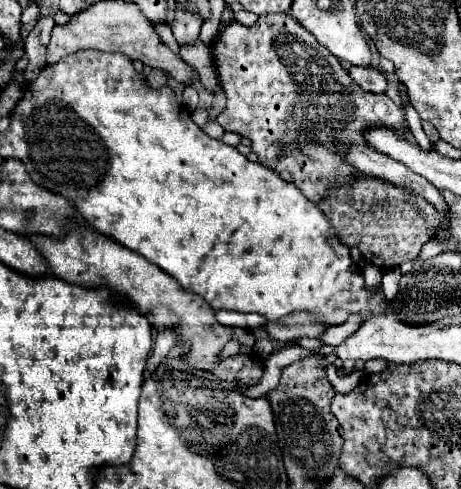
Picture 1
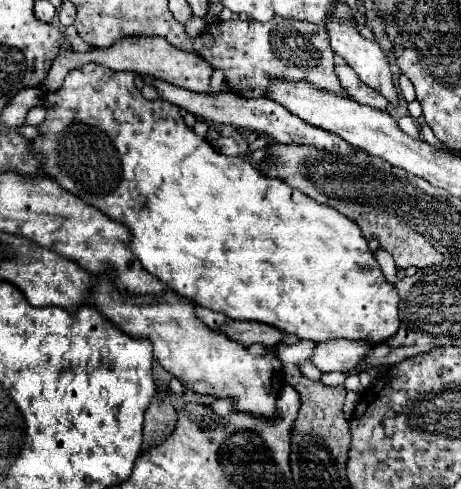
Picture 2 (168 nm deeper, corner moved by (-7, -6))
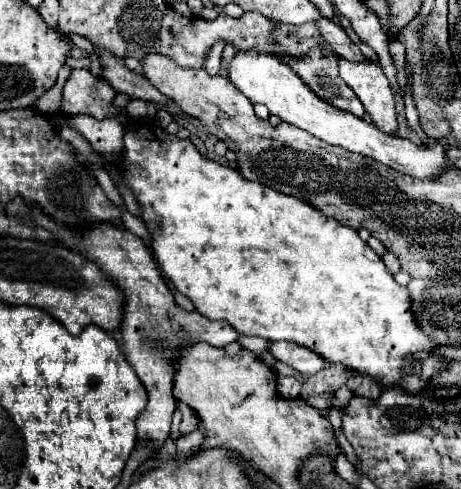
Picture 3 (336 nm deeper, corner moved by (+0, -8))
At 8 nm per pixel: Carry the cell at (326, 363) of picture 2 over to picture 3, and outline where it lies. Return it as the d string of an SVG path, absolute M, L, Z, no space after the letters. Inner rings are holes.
M285 340L269 342L269 352L273 354L275 360L285 362L287 366L301 372L303 376L311 376L313 372L319 372L327 364L315 352L301 348L299 344L293 344L293 342L285 342Z

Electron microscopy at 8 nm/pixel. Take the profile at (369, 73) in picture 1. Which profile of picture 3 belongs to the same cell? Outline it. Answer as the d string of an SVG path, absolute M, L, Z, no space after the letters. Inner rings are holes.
M317 46L299 60L283 60L283 62L303 80L303 84L307 84L327 104L351 112L359 118L365 116L363 104L339 76L335 54L325 56L325 50Z

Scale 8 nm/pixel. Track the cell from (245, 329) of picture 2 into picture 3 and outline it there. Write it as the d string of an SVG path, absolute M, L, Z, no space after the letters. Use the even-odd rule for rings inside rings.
M13 200L7 208L9 216L31 216L41 224L41 228L49 228L57 238L61 238L63 244L67 244L71 250L85 254L95 264L101 266L103 272L107 272L115 284L125 294L125 318L121 326L123 334L123 354L127 362L133 366L137 376L141 378L149 402L145 410L137 416L137 440L149 442L153 446L153 456L163 448L165 440L169 438L171 430L171 418L175 412L175 398L173 398L173 376L177 372L177 362L183 354L183 350L197 342L207 342L211 346L223 348L229 342L237 340L237 332L233 332L233 326L225 320L209 320L201 316L199 312L187 312L179 308L169 294L169 288L165 280L161 278L161 272L157 270L157 264L153 260L153 254L147 250L141 238L133 236L129 230L117 230L115 226L93 226L83 236L73 236L65 228L57 228L53 220L47 220L43 212L37 208L27 208L23 200Z

